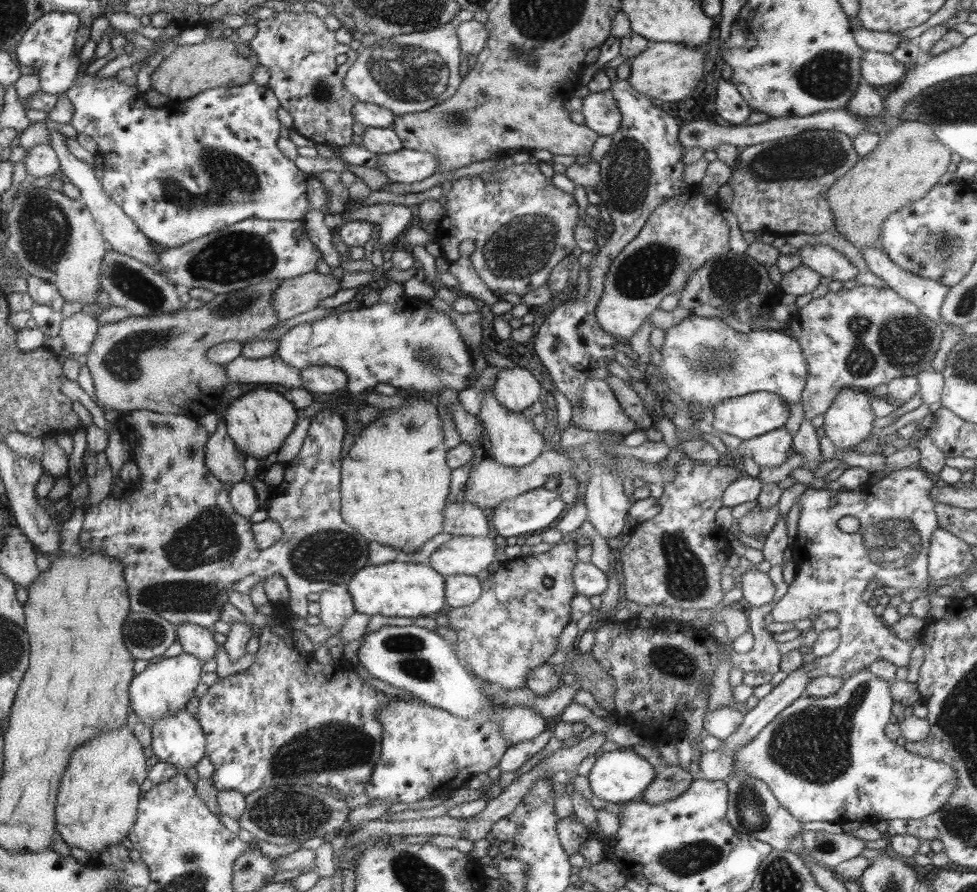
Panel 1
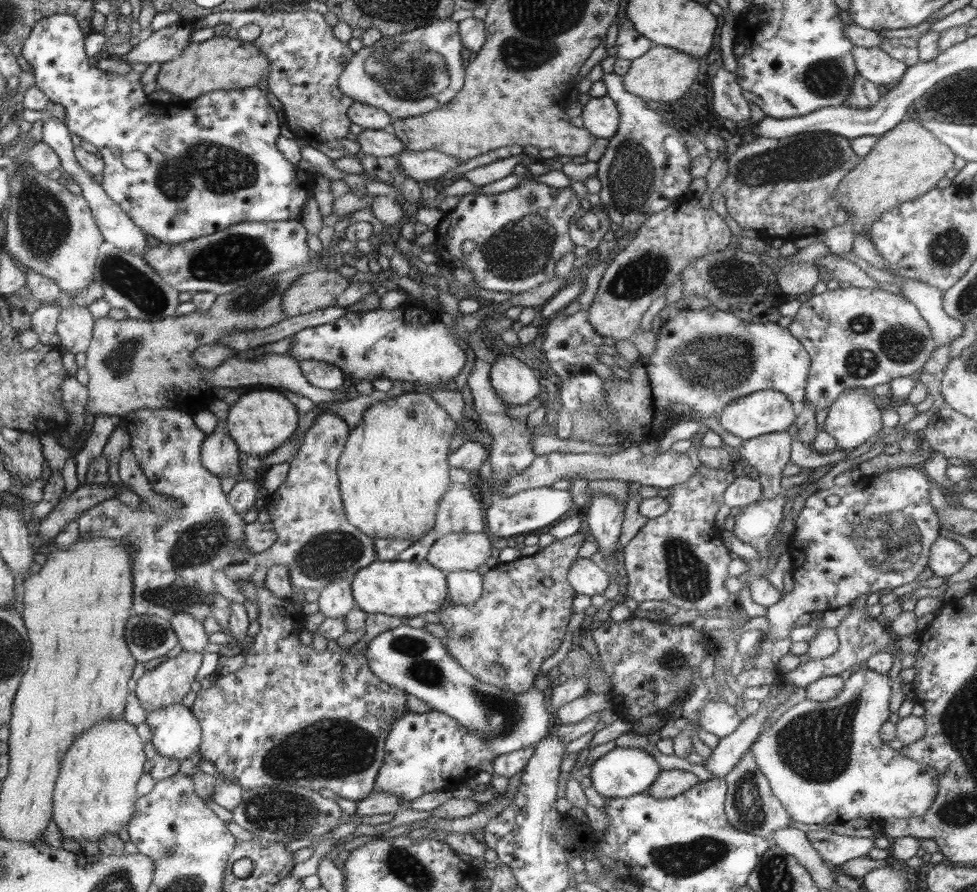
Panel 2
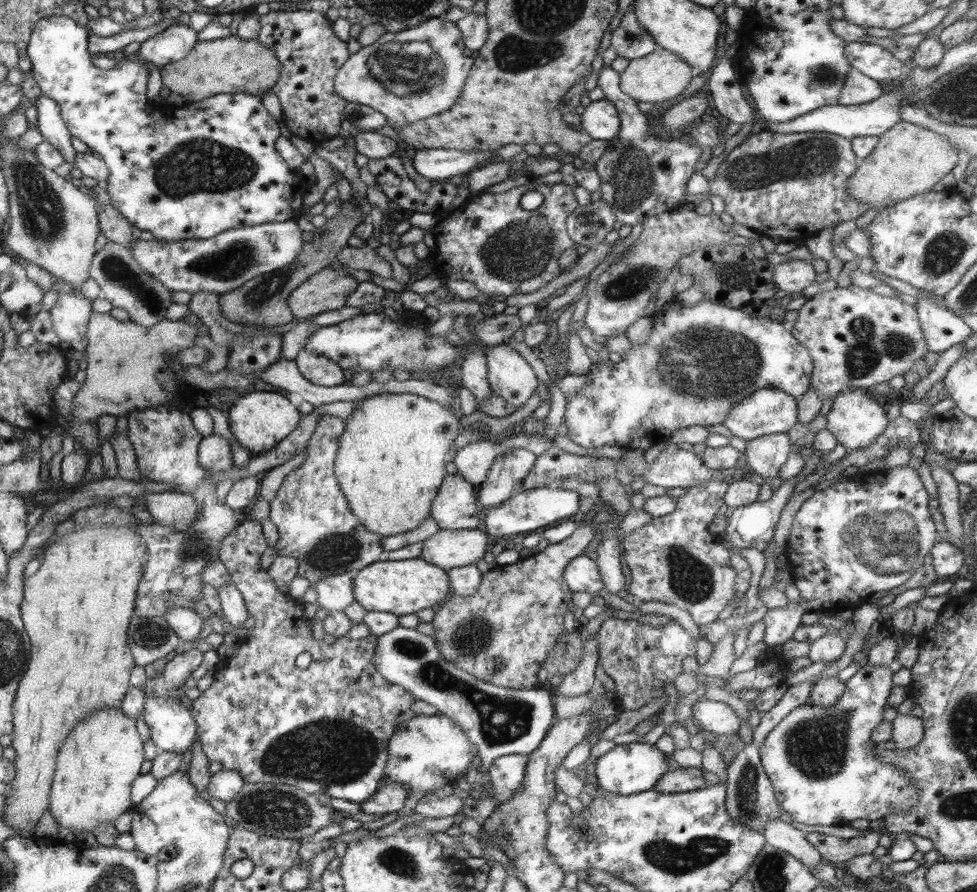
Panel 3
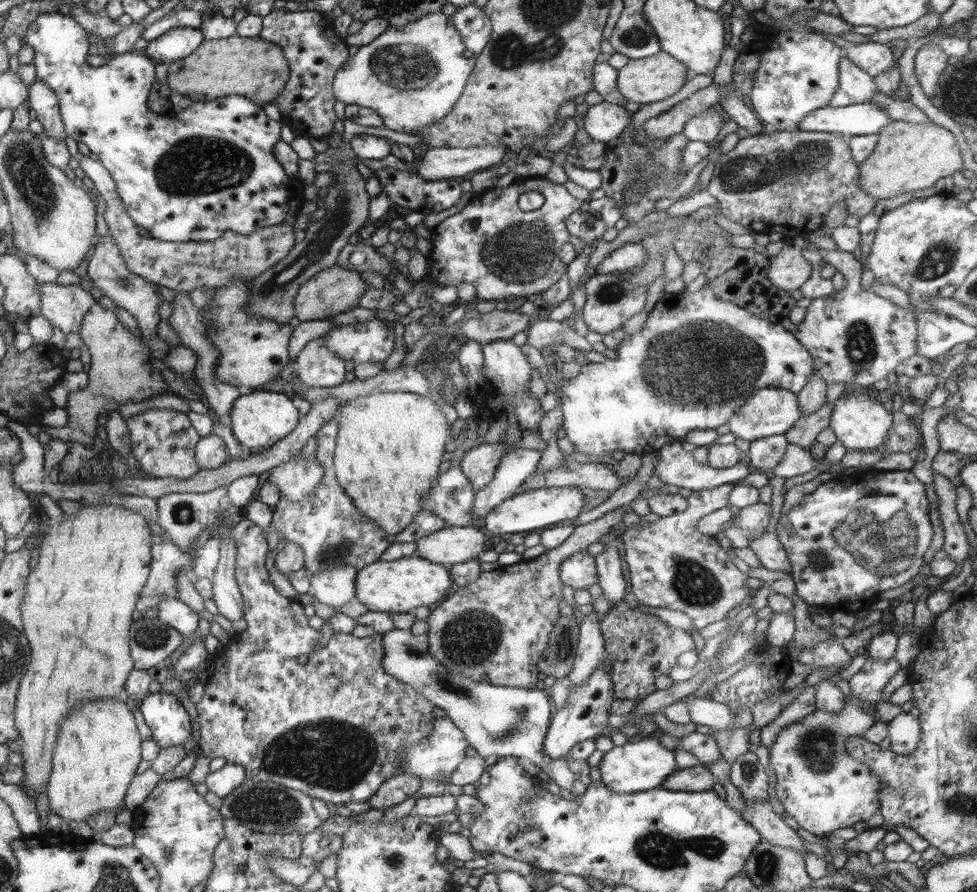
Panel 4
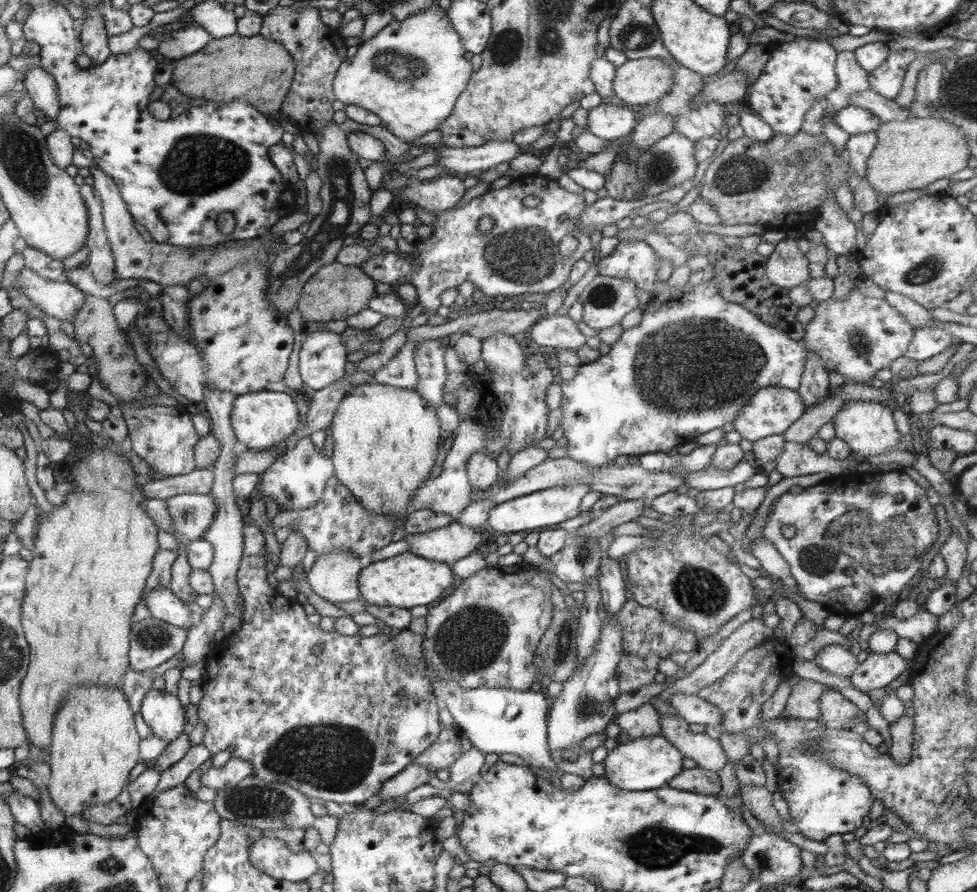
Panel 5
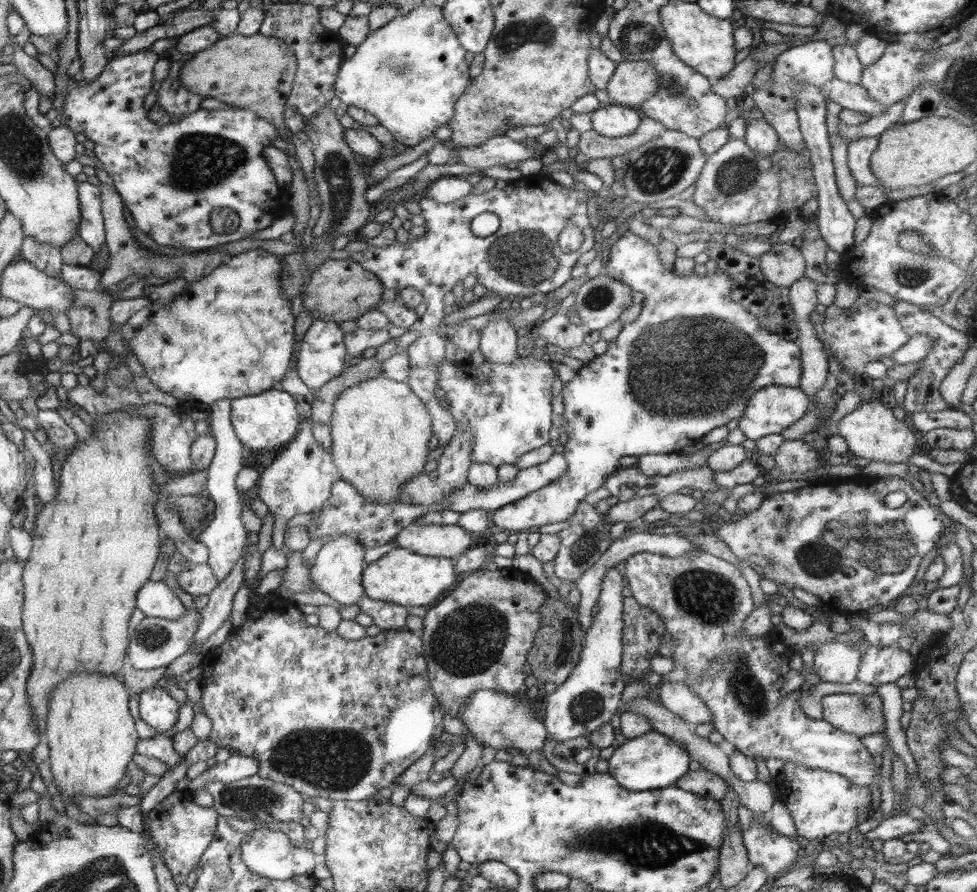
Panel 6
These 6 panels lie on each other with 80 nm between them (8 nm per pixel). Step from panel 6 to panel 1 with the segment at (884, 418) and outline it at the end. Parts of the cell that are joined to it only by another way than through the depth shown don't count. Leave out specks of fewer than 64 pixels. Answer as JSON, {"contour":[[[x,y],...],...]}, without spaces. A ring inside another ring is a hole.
{"contour":[[[844,388],[824,414],[824,432],[838,450],[855,451],[874,431],[870,391]]]}

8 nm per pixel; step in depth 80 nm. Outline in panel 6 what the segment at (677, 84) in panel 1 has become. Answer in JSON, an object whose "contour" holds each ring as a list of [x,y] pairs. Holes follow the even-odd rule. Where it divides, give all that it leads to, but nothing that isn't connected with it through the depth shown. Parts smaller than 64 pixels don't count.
{"contour":[[[646,59],[622,61],[607,84],[612,104],[639,108],[662,87],[662,74]]]}

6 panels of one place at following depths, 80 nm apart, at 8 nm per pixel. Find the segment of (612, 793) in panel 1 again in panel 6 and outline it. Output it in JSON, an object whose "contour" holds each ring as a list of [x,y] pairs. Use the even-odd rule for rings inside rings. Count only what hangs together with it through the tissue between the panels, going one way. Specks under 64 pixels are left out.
{"contour":[[[654,730],[638,738],[627,738],[607,760],[607,773],[611,774],[620,786],[634,791],[674,787],[675,782],[690,771],[688,765],[692,761],[677,742]]]}

